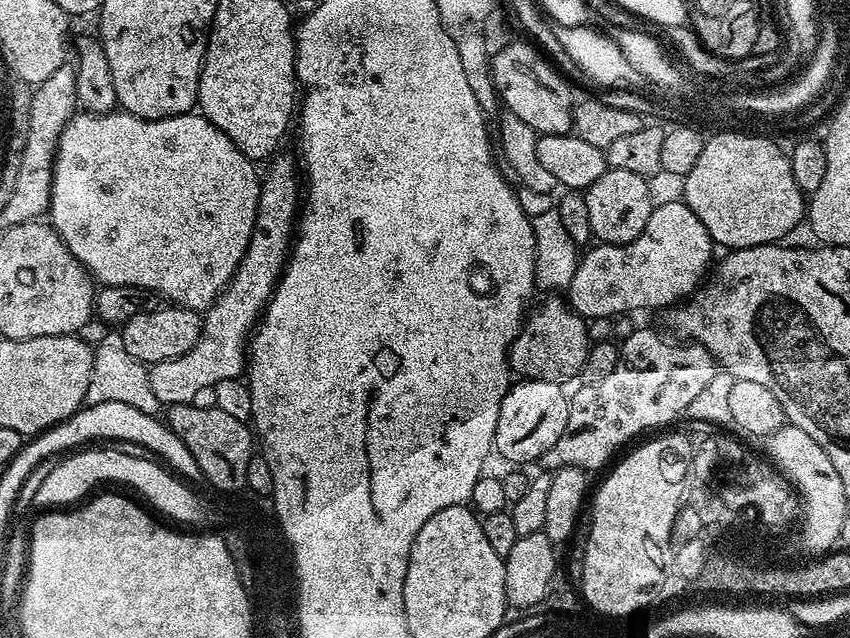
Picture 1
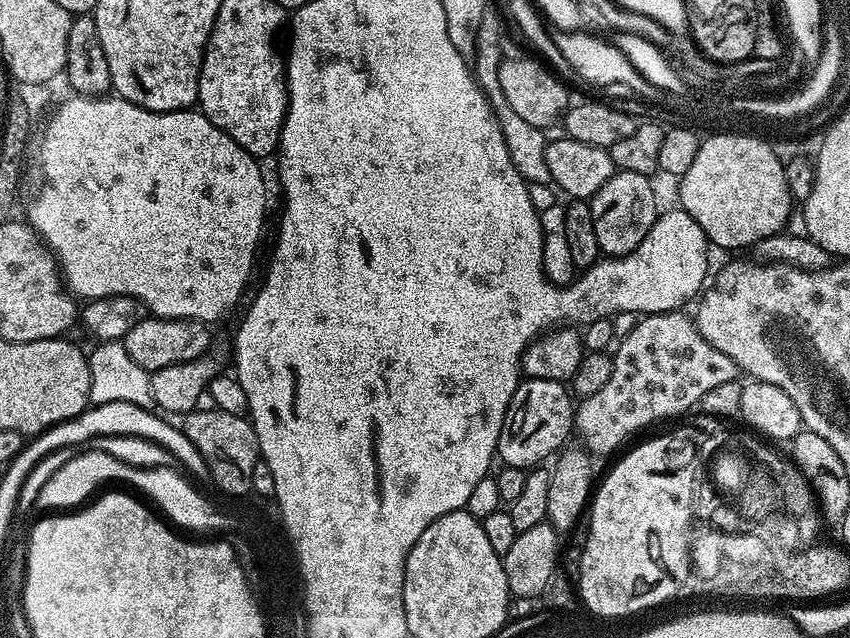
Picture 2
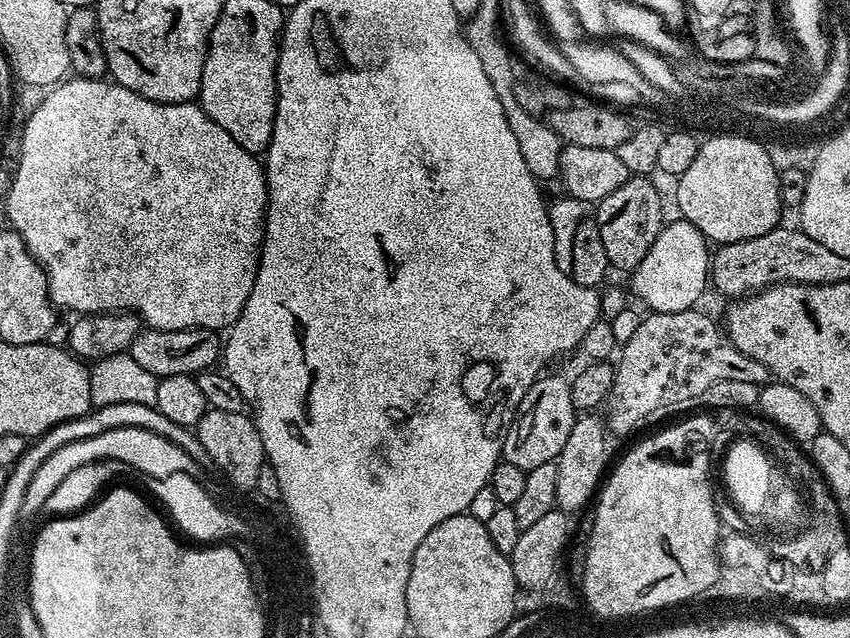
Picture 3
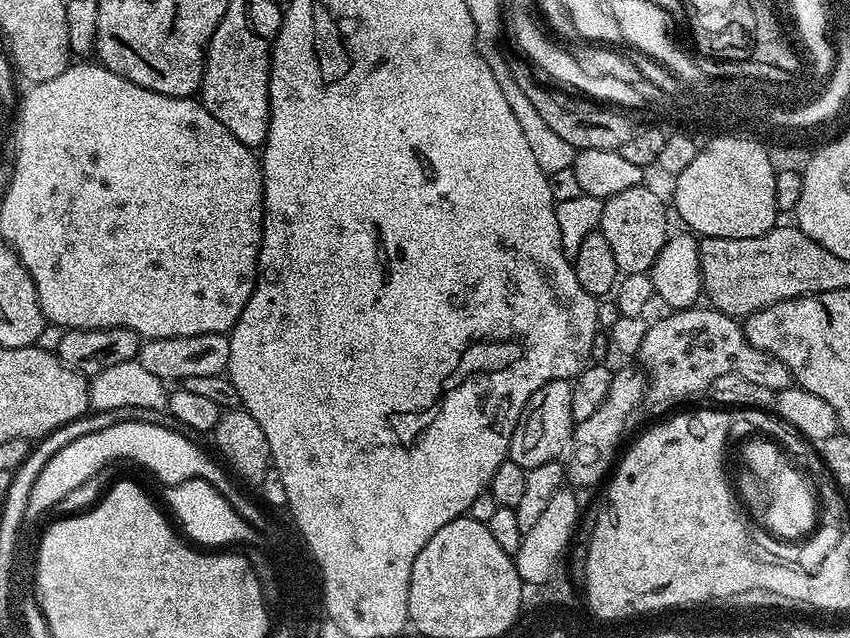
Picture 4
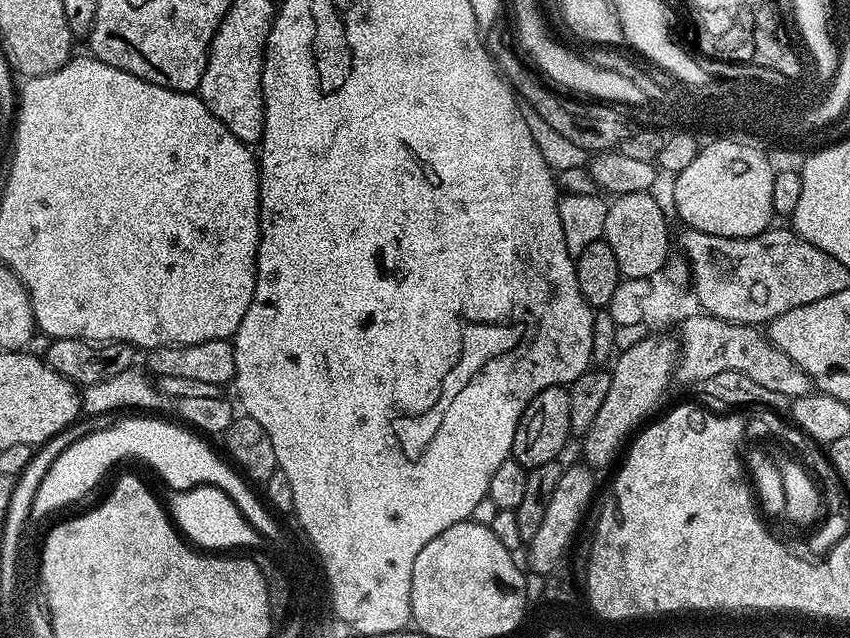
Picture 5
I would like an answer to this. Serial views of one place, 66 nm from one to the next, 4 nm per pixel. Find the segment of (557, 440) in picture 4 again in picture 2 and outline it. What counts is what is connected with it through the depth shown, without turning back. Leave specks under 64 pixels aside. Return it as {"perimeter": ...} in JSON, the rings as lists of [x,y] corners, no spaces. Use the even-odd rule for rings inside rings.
{"perimeter":[[[528,378],[516,388],[496,450],[504,464],[531,470],[551,461],[569,443],[568,435],[573,435],[573,432],[574,400],[569,389],[559,380]]]}

